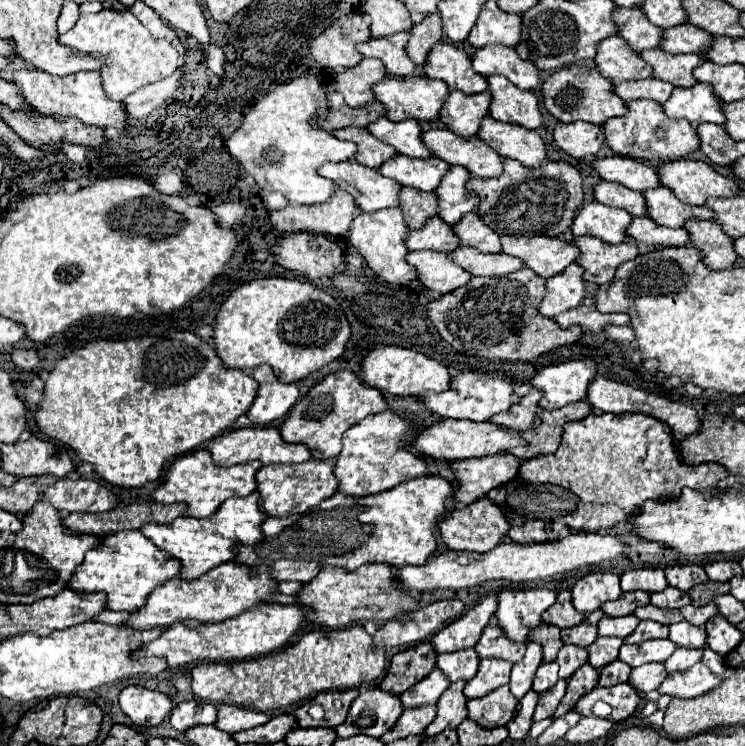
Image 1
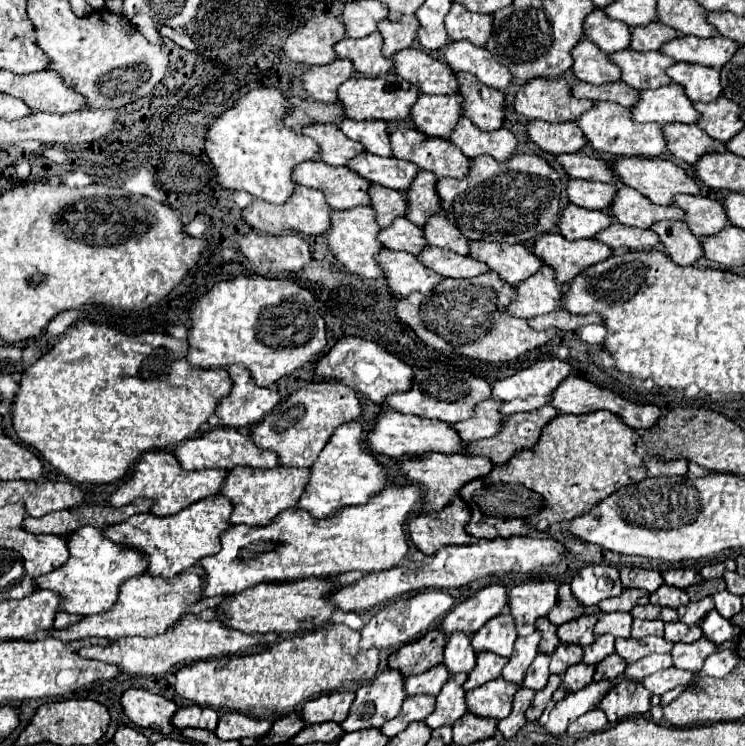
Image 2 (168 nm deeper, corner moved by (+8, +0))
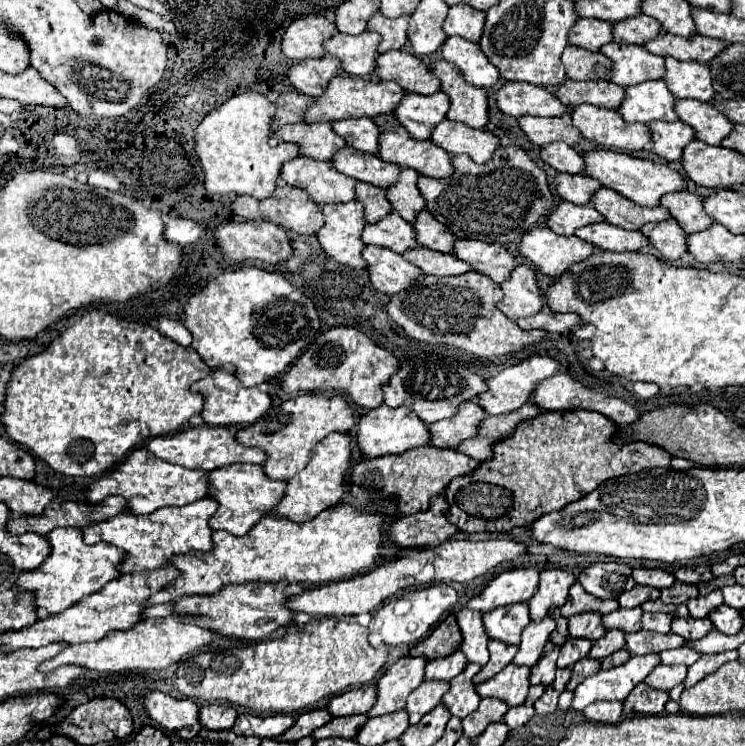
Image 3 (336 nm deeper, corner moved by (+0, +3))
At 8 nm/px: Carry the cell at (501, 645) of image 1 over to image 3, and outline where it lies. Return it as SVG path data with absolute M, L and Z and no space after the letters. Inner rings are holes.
M527 603L497 607L483 615L483 623L489 639L499 639L507 645L519 645L521 631L525 625L529 625Z

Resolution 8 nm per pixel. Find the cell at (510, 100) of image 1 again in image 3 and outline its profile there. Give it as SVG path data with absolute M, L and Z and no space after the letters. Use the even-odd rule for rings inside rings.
M437 61L433 73L441 79L443 93L451 97L451 109L447 119L467 123L473 129L485 129L489 123L487 91L475 85L469 85L461 71L447 61Z

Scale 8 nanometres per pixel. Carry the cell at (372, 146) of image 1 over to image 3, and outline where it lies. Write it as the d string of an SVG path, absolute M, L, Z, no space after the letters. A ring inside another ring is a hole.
M331 123L283 125L281 129L275 131L271 143L277 143L277 141L297 143L301 147L301 155L313 157L317 161L331 161L333 153L337 153L337 149L345 147L345 139L341 139L341 137L337 137L337 133L333 133Z

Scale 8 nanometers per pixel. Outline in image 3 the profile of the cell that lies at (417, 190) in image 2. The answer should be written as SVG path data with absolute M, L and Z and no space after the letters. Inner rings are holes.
M403 169L399 181L387 189L387 197L393 203L393 209L407 221L413 223L417 219L417 213L425 209L425 199L421 197L421 191L417 189L419 173L415 169Z

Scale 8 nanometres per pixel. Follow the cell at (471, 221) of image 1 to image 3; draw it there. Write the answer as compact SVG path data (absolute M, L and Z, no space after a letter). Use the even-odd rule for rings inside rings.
M421 211L417 215L415 233L419 245L441 253L453 251L453 245L457 241L457 237L453 237L453 233L449 233L449 229L445 229L445 225L441 225L441 221L437 221L429 211Z

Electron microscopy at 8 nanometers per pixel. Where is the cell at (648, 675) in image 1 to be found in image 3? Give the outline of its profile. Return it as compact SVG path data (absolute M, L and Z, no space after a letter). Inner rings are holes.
M679 647L673 651L665 651L659 655L659 661L665 665L693 665L699 659L699 653L695 653L693 649L687 647Z

